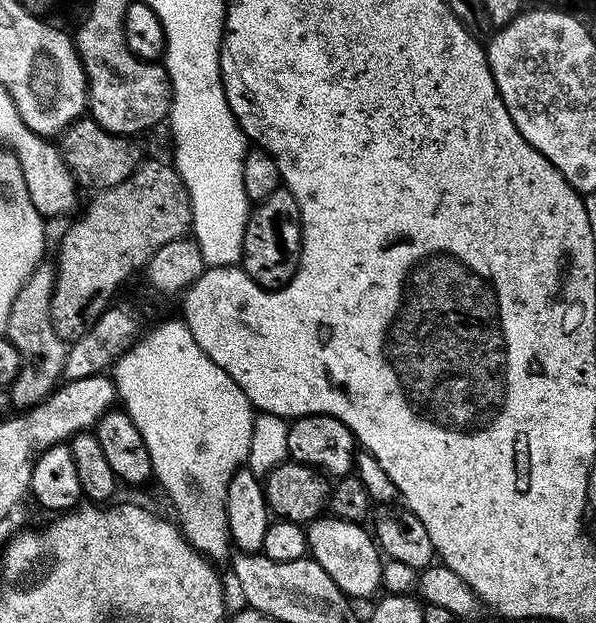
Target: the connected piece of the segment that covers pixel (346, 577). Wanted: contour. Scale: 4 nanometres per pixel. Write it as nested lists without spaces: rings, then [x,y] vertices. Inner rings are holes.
[[[331,514],[321,515],[306,528],[311,559],[318,561],[322,570],[326,570],[326,574],[334,578],[345,596],[356,602],[366,599],[367,596],[375,597],[382,588],[385,561],[373,533],[369,529],[367,532],[366,529],[364,524],[339,520]]]

